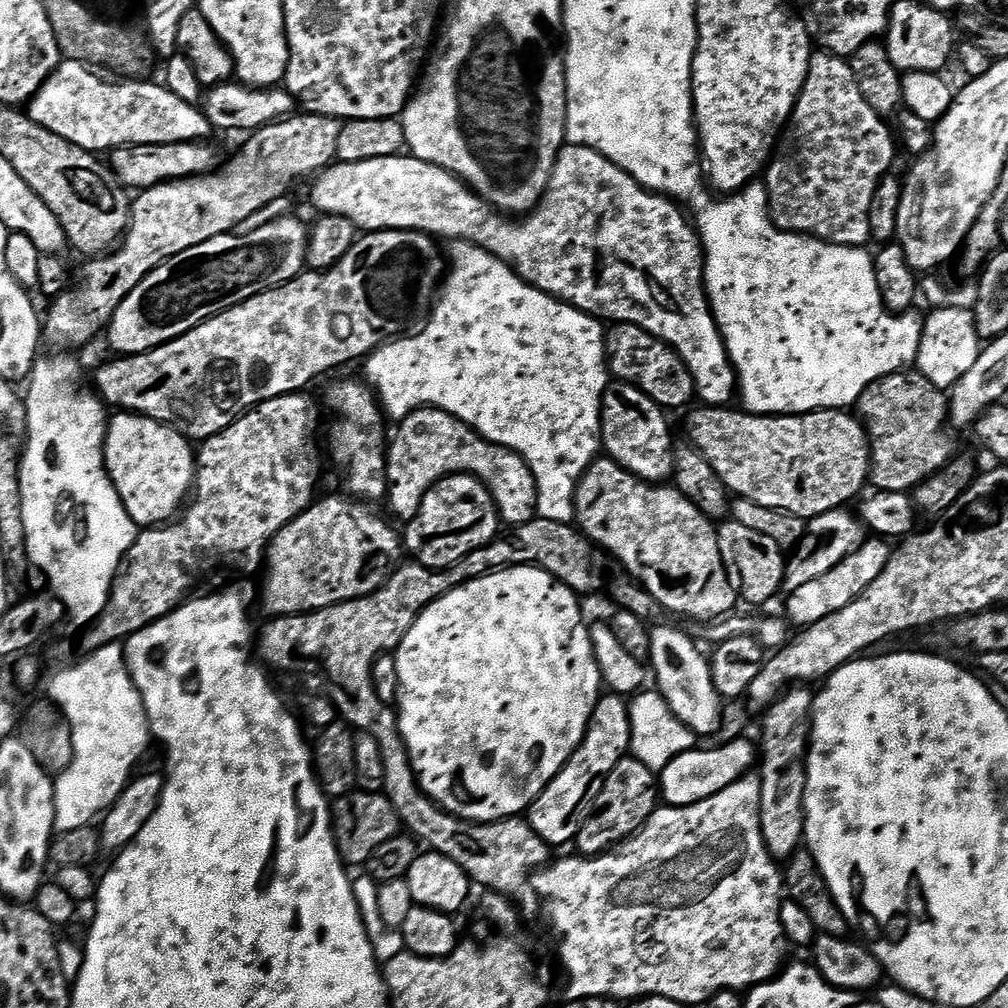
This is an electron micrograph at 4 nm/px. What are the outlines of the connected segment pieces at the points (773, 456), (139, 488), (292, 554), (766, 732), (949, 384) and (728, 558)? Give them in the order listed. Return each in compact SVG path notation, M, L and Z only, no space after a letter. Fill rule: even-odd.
M696 406L687 413L691 447L697 448L706 462L714 466L714 474L722 478L729 493L741 500L758 502L758 506L799 516L807 522L818 514L851 505L851 500L865 491L864 484L866 488L870 480L872 450L868 431L851 411L803 412L801 416L754 416L743 410L735 412L734 409L732 406Z
M120 410L115 414L117 416L113 415L108 421L108 433L104 439L104 465L114 490L118 490L126 514L136 526L159 526L171 521L189 499L196 483L196 452L193 445L169 424L148 416L137 416L135 412Z
M344 496L317 499L312 507L290 521L272 539L262 565L264 608L269 612L269 617L300 616L303 612L317 612L329 608L331 604L341 604L368 596L380 589L401 563L401 533L395 532L378 513L372 512L371 503Z
M793 686L763 713L764 729L758 739L760 778L760 825L766 850L777 862L786 862L804 844L804 795L808 738L812 734L813 689Z
M937 308L929 311L928 320L923 321L924 333L916 355L915 367L934 386L951 390L978 362L982 341L976 333L975 318L967 308Z
M731 518L725 519L717 527L718 550L722 550L722 562L728 568L728 575L732 577L741 601L748 604L764 604L772 600L779 593L784 583L786 567L786 552L773 542L768 535L757 532L742 522Z

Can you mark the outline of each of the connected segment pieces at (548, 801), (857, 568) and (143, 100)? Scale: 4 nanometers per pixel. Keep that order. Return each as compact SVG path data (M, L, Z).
M604 694L594 706L594 714L588 723L588 732L584 741L574 750L566 766L538 794L532 807L526 813L528 824L550 846L556 844L571 845L580 827L593 811L600 791L604 789L606 778L618 762L629 755L632 747L632 729L630 728L629 701L623 696Z
M884 538L865 539L863 546L842 562L838 562L834 570L826 570L822 578L814 578L814 582L806 582L806 586L798 586L798 590L787 593L787 619L793 625L800 624L796 626L805 629L814 622L822 622L822 618L830 618L830 614L842 610L842 606L850 606L850 602L854 602L854 598L861 596L866 586L870 586L870 582L874 582L874 578L878 578L878 574L886 570L886 562L894 551L893 545L888 544L891 543Z
M65 59L37 90L26 111L35 124L95 154L127 144L194 142L213 135L212 124L197 105L182 102L163 83L120 78L111 84L99 71L79 60Z

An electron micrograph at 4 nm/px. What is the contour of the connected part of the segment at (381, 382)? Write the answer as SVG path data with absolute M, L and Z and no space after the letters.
M468 240L455 241L451 248L450 267L447 269L442 280L442 287L435 297L435 299L437 298L436 305L432 308L432 317L429 318L428 325L421 332L414 333L415 331L413 331L403 338L393 338L368 353L362 364L365 376L363 379L376 393L376 399L380 401L383 415L387 419L389 416L393 422L406 419L411 412L417 412L420 408L440 408L443 412L449 412L452 416L458 417L463 424L470 426L482 438L503 448L509 448L511 452L516 452L528 463L534 474L534 482L538 490L537 517L550 522L572 524L576 519L578 482L584 478L584 473L602 452L600 411L604 408L604 392L610 383L608 357L604 355L605 325L597 317L590 316L587 312L578 310L574 305L556 299L549 292L543 292L532 284L527 284L511 266L501 262L498 257L487 252L485 248L479 248L477 244L471 244Z

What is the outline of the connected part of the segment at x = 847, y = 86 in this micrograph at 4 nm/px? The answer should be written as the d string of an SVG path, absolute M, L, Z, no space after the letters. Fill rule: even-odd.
M817 51L808 67L806 82L802 86L799 98L796 99L792 116L784 125L772 158L762 176L762 183L768 189L768 215L771 216L772 221L784 232L799 232L802 236L815 236L816 239L824 240L828 244L841 244L851 248L867 245L870 240L870 202L874 198L874 190L881 178L893 171L892 163L896 160L897 141L894 139L893 129L891 132L884 124L887 124L885 117L879 116L870 106L870 102L866 102L866 98L862 98L862 90L858 90L858 82L854 82L854 70L851 63L847 59L833 56L831 52Z

